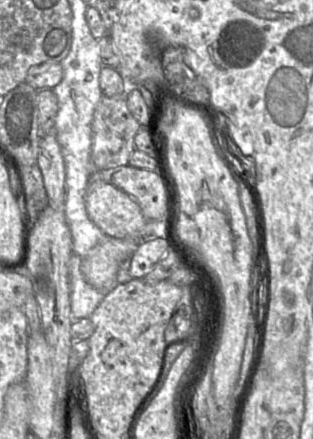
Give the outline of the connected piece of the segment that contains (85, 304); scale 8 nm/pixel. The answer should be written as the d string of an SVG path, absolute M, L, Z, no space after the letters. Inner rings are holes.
M72 254L69 260L71 313L73 319L89 318L106 296L91 286L81 271L82 257Z

